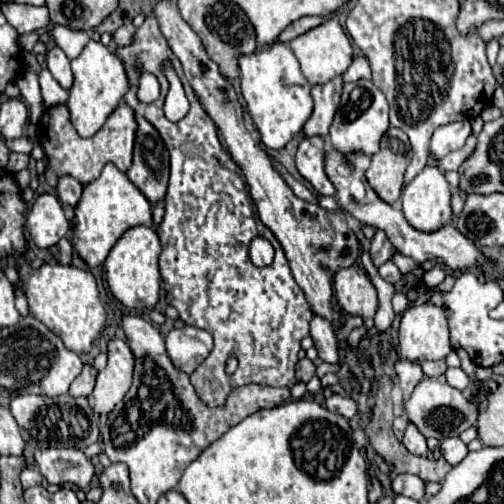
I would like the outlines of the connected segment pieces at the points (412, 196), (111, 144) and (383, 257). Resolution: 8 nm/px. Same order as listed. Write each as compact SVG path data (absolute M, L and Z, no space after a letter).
M427 164L405 188L401 194L401 206L407 222L421 230L433 232L445 226L451 212L451 186L435 164Z
M121 102L111 112L107 122L101 126L101 130L93 138L81 138L77 134L77 130L69 122L69 114L67 114L67 106L65 104L47 108L43 112L39 124L37 124L37 138L39 138L39 144L45 150L45 156L47 156L47 170L45 170L47 184L51 188L57 188L57 180L63 174L75 176L81 184L93 182L107 162L113 162L121 172L127 172L129 166L131 166L135 132L137 132L135 112L125 102Z
M377 230L377 234L375 234L375 238L371 240L371 260L373 260L373 264L375 264L375 268L379 268L383 262L387 262L391 256L393 256L393 246L391 246L391 242L387 240L387 236L381 232L381 230Z

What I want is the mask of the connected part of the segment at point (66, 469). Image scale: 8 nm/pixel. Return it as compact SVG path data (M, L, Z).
M81 448L35 450L35 462L49 484L73 482L85 490L95 476L95 466Z

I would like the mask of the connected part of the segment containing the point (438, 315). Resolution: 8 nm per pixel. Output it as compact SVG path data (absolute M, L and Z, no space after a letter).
M421 304L403 312L399 326L399 358L409 362L441 360L449 352L453 352L453 346L441 308Z

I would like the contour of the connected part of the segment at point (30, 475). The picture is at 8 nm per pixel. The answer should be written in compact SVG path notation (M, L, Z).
M25 468L25 470L21 470L21 484L23 484L23 488L29 488L33 484L41 484L41 474L37 470Z

